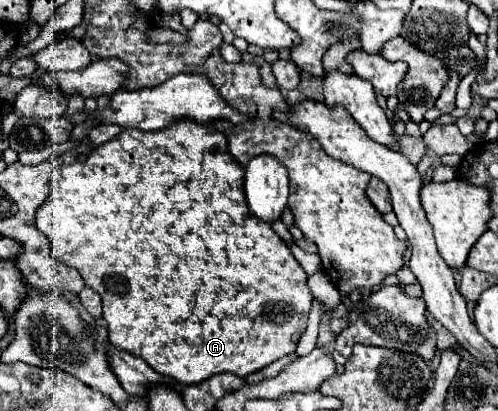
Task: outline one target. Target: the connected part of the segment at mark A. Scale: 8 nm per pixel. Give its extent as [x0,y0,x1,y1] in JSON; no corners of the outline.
[36,121,312,385]

